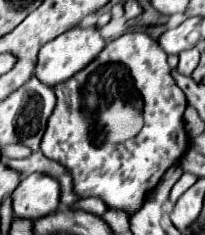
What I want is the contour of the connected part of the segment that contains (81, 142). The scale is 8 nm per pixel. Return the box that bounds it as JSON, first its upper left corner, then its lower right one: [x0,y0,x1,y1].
[41,32,189,216]

